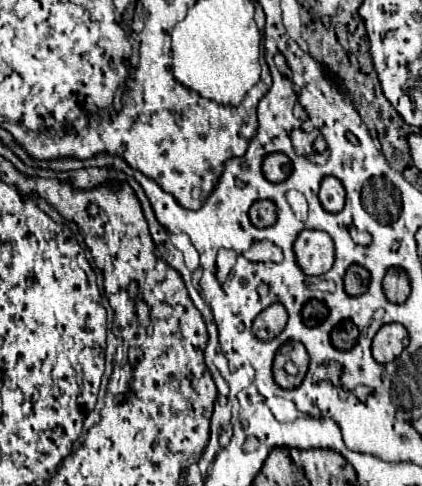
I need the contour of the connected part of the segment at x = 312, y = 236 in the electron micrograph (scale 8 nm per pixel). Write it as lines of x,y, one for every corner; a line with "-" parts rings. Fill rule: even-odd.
303,230
295,240
295,256
307,276
319,276
331,270
335,262
335,244
327,232

